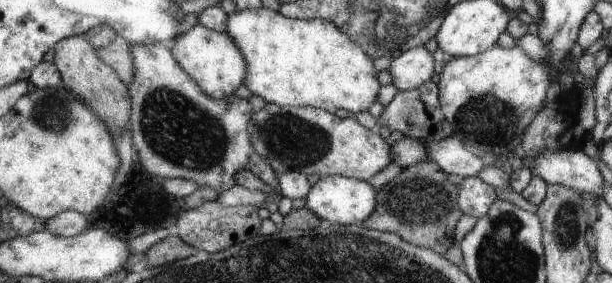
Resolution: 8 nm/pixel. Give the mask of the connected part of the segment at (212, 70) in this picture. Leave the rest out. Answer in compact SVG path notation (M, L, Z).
M197 22L180 37L175 37L169 48L175 56L175 61L180 62L182 68L191 75L191 79L195 79L197 85L209 97L225 100L226 97L234 96L235 91L246 80L246 58L243 57L242 49L239 49L237 42L225 31L210 30Z

